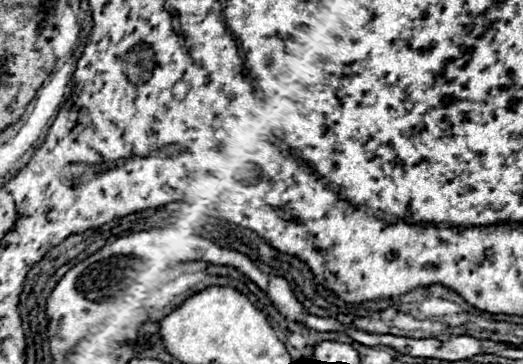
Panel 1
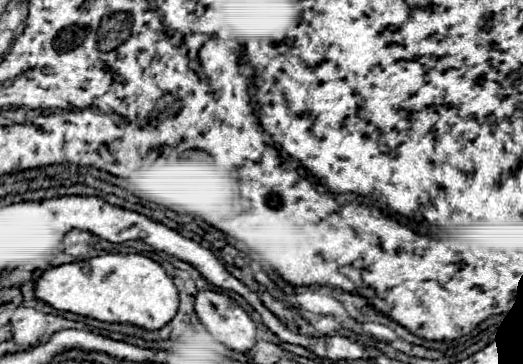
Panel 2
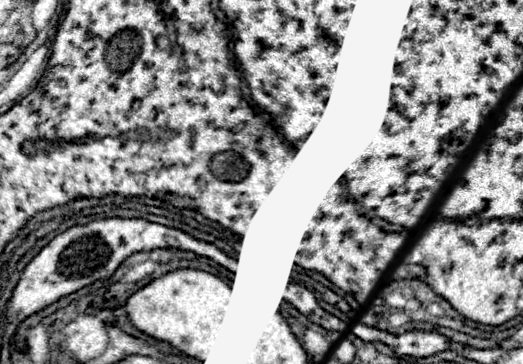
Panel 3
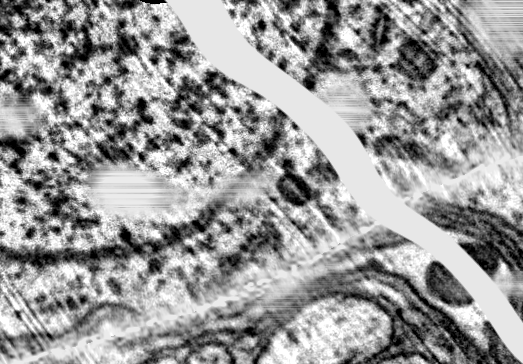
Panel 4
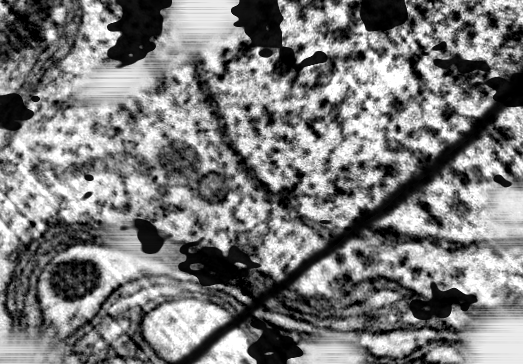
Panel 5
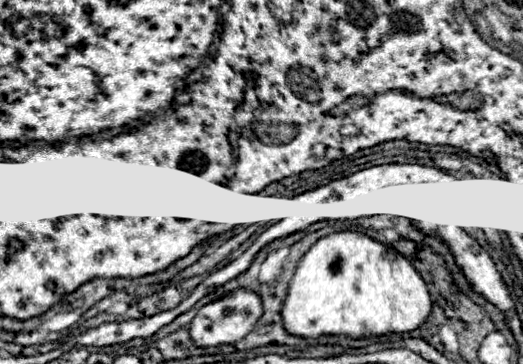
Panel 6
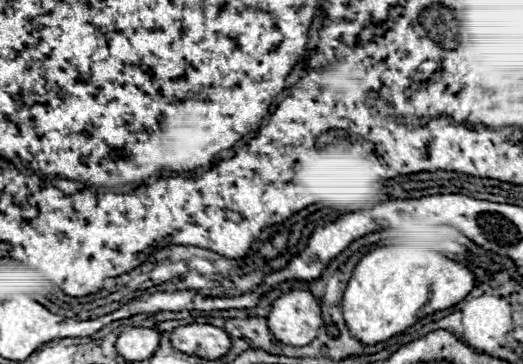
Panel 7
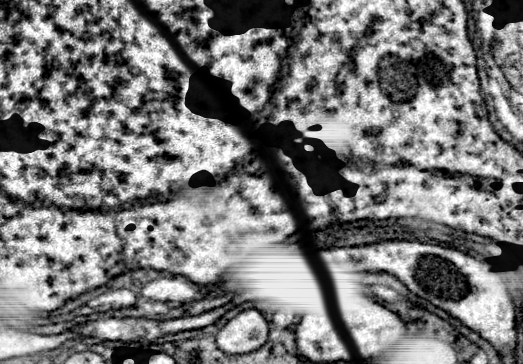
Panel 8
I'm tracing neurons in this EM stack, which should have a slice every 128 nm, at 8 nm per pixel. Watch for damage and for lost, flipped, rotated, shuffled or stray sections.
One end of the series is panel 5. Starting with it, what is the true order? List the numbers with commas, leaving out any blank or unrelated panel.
5, 4, 1, 3, 8, 7, 2, 6

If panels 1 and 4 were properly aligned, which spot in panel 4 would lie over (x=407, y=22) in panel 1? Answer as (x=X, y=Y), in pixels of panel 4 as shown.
(x=118, y=35)

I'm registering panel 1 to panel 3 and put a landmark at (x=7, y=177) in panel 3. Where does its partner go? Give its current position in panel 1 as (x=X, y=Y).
(x=35, y=206)

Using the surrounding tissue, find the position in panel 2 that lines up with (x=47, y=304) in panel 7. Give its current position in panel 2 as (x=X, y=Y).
(x=468, y=355)

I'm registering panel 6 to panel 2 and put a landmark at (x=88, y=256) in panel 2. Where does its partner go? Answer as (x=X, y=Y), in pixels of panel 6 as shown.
(x=373, y=246)

